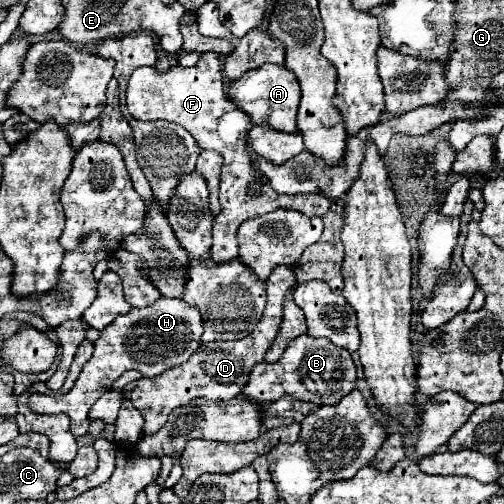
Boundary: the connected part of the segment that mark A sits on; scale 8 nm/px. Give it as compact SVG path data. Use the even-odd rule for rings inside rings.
M263 65L259 69L247 71L241 79L229 83L229 95L231 95L231 101L253 119L253 123L267 121L277 131L299 133L299 127L295 123L295 115L301 99L299 81L295 79L293 71L287 71L287 67Z

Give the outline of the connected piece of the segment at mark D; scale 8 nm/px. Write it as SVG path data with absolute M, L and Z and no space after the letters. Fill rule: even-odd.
M277 267L271 273L271 279L265 281L265 285L267 285L269 301L265 305L261 321L257 323L253 333L249 333L245 339L221 341L221 347L215 347L215 349L201 347L183 365L173 367L157 377L141 377L141 379L135 379L129 385L125 385L123 397L129 399L133 403L133 407L139 409L139 413L145 417L145 427L143 427L145 435L159 431L163 427L163 423L167 421L167 415L175 407L187 405L195 397L205 397L205 399L213 399L213 401L215 399L227 401L227 399L233 399L243 393L243 387L249 381L249 373L251 373L253 365L257 365L265 359L267 349L271 347L271 343L275 341L275 335L279 333L281 321L283 321L281 313L283 313L285 297L297 285L295 273L291 271L291 267Z

